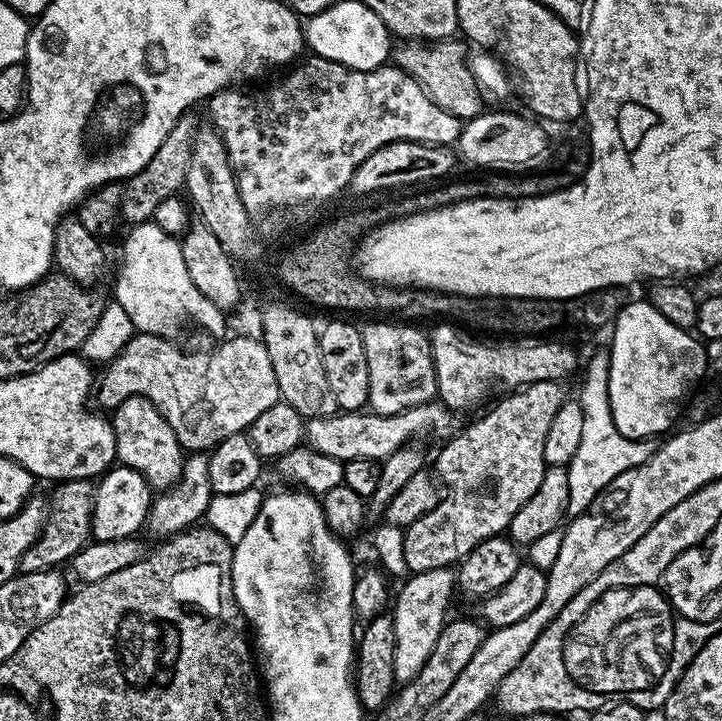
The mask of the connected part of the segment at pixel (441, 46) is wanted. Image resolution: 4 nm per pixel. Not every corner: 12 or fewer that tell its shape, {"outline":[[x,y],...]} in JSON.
{"outline":[[456,38],[395,45],[394,64],[462,122],[482,93]]}

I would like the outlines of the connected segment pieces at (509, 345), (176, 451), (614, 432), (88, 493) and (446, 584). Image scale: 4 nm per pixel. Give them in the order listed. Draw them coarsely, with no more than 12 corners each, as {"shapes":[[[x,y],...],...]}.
{"shapes":[[[430,332],[436,395],[476,408],[491,388],[564,382],[575,350],[556,338],[489,342]],[[145,396],[111,413],[116,460],[153,490],[180,481],[186,453]],[[608,354],[588,360],[578,393],[582,446],[568,465],[569,517],[654,451],[618,434]],[[66,480],[20,572],[67,565],[93,539],[96,484]],[[451,567],[413,573],[392,604],[394,674],[413,680],[448,620]]]}

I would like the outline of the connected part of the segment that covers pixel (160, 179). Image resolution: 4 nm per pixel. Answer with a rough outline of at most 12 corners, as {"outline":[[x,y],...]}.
{"outline":[[185,114],[146,166],[126,181],[128,226],[186,185],[198,121]]}

